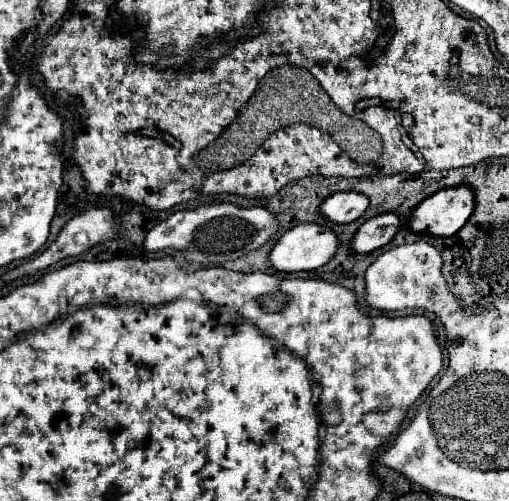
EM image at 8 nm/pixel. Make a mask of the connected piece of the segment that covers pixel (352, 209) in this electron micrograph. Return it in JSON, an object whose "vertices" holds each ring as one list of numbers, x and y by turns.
{"vertices":[[354,191,330,195,320,207,322,215,326,215,334,223,352,223,366,209,368,209,368,197]]}

